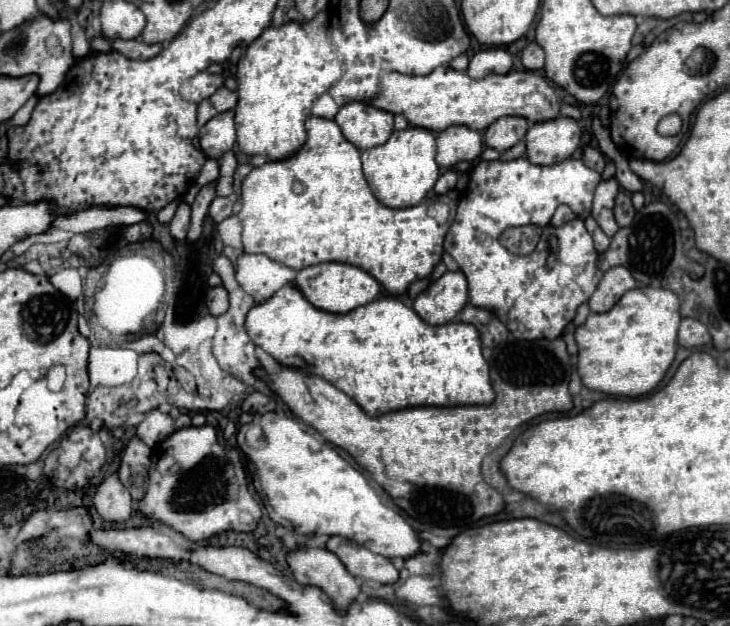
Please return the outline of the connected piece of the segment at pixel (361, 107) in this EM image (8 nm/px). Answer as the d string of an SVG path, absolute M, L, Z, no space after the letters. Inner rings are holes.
M365 102L345 104L337 112L335 122L341 126L345 138L359 150L385 144L393 132L393 116Z

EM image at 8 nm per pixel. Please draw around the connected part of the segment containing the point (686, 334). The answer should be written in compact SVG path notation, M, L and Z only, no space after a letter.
M683 318L681 326L679 326L679 346L685 348L695 348L695 346L703 346L709 344L711 336L705 328L705 324L701 324L695 318Z

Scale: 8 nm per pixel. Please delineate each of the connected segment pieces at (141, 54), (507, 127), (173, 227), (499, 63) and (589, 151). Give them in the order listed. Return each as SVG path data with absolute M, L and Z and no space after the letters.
M133 38L133 40L113 40L113 50L131 58L131 60L149 60L153 56L157 56L161 52L161 46L159 44L143 44L139 38Z
M503 116L495 120L485 132L485 144L499 152L509 150L527 134L529 122L521 116Z
M181 204L173 216L173 220L169 222L169 232L173 236L173 240L179 244L185 240L187 230L189 230L189 216L191 216L191 208L187 204Z
M505 47L482 49L471 58L467 74L471 78L483 78L487 74L507 74L512 69L512 56Z
M593 146L583 148L581 160L583 160L583 164L587 164L589 168L595 168L597 172L603 172L603 168L605 168L605 158L603 158L603 154L601 154L597 148L593 148Z

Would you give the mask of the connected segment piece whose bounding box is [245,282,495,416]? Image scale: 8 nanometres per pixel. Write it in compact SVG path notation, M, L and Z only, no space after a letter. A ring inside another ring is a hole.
M289 282L271 298L255 304L249 310L245 328L253 344L261 346L279 364L297 366L309 370L311 374L323 376L327 382L341 388L349 398L353 398L369 416L381 416L385 412L403 410L409 406L491 404L495 400L489 366L481 354L477 328L465 322L449 322L433 328L423 322L413 308L391 296L377 298L365 306L357 306L347 314L331 314L315 308L301 294L301 290L293 282Z

